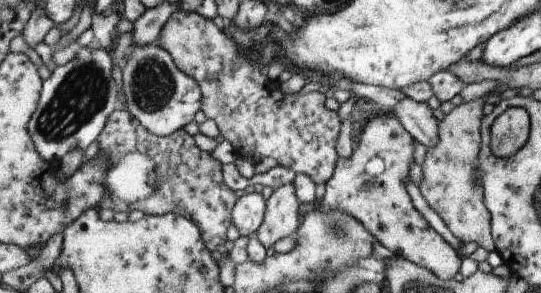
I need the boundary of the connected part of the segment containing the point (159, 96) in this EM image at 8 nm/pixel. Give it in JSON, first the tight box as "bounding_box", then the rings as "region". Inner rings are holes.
{"bounding_box":[122,46,204,138],"region":[[[132,46],[132,54],[122,62],[122,88],[126,108],[150,132],[160,138],[174,136],[190,124],[200,110],[204,110],[202,84],[178,68],[174,56],[160,46]]]}

